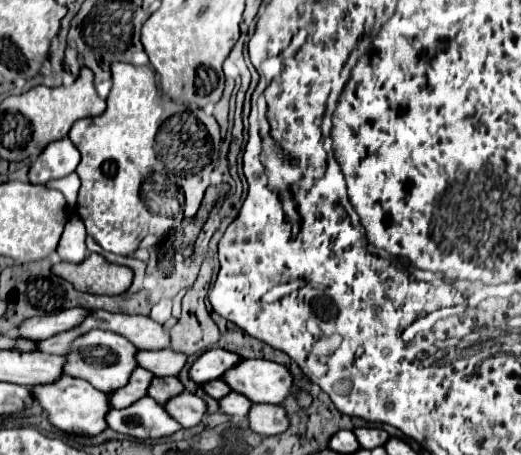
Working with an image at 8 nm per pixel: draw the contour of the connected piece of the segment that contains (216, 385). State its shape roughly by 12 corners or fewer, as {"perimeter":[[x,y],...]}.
{"perimeter":[[221,379],[209,381],[205,387],[211,397],[221,399],[231,393]]}

